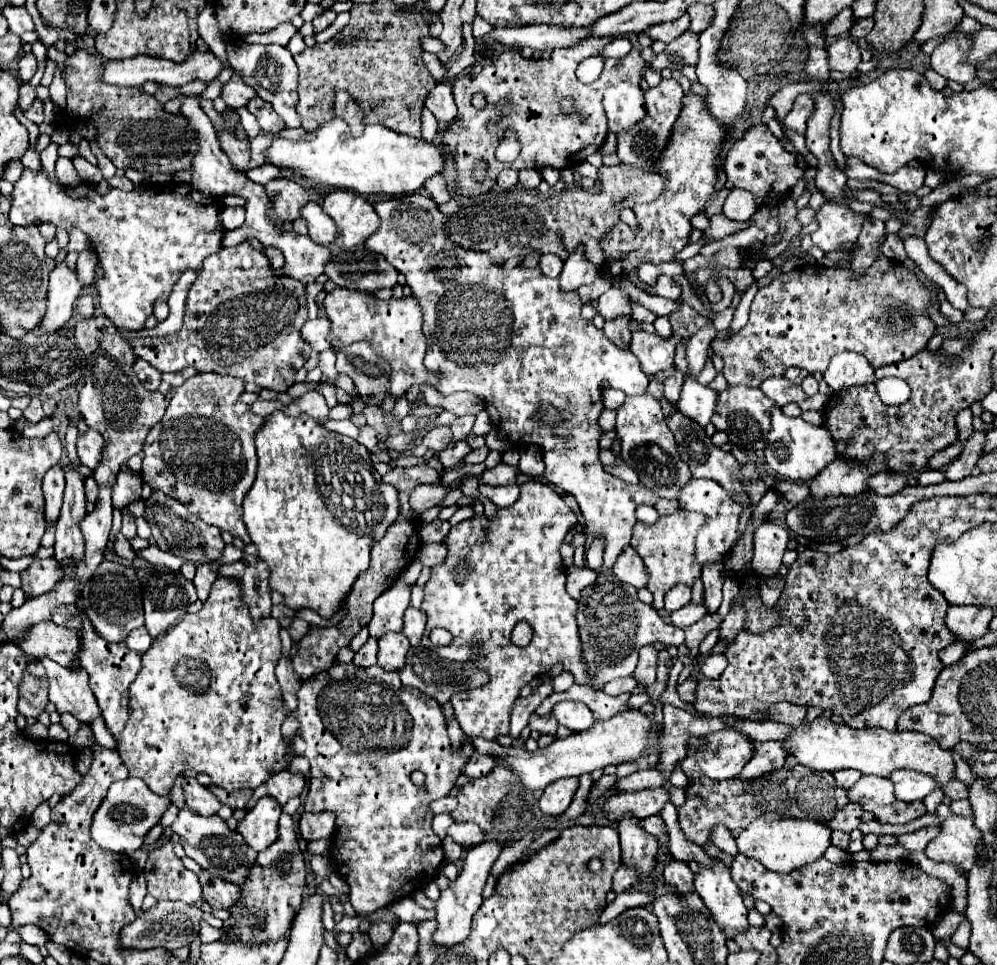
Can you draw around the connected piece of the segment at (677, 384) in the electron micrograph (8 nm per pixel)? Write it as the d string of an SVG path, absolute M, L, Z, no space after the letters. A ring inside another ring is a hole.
M675 371L675 375L665 381L665 387L663 387L665 399L671 401L671 403L677 403L679 393L681 393L681 385L683 385L683 373L681 371Z

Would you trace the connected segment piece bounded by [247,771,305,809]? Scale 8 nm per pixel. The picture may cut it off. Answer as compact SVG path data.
M281 771L273 775L269 781L265 781L261 787L255 789L253 797L249 799L247 809L251 809L261 797L275 797L281 805L285 805L291 797L299 797L305 787L305 776L301 773L289 773Z

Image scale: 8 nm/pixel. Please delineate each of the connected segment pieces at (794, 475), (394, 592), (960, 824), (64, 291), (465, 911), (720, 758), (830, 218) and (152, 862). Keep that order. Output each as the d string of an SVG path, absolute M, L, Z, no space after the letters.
M771 407L767 413L771 417L771 429L769 429L767 443L765 443L765 463L775 473L775 477L785 479L785 481L795 481L795 483L811 481L829 463L833 463L833 459L837 459L835 441L825 427L811 425L811 423L803 421L801 417L797 417L797 419L787 417L787 415L783 415L783 411L779 407Z
M399 579L381 595L381 599L375 601L375 613L369 623L369 637L379 639L381 635L389 631L401 631L403 629L403 613L409 607L409 587Z
M945 803L937 805L935 813L943 819L941 835L929 843L925 855L935 863L959 865L967 873L981 855L981 831L973 825L973 817L953 815Z
M65 261L55 267L49 275L49 297L47 297L47 313L39 325L41 333L51 333L61 329L73 313L77 299L81 297L83 285L77 279L77 271L71 269Z
M489 841L489 843L481 843L473 849L469 849L465 863L463 863L463 871L459 873L457 881L451 883L445 891L441 891L441 897L435 903L435 921L437 921L437 929L433 933L433 943L441 945L441 947L455 947L459 943L463 943L469 937L471 931L471 917L475 915L475 911L481 907L481 889L489 877L489 869L495 863L495 859L501 853L501 845L497 841Z
M735 729L709 733L703 739L707 749L689 747L687 757L681 761L681 769L687 777L707 775L715 781L737 777L755 753L751 737Z
M825 203L817 211L819 229L811 235L813 245L823 251L835 251L845 243L855 243L861 233L861 225L867 215L853 213L849 207L837 203Z
M171 839L149 853L145 875L149 881L147 891L155 899L181 899L185 903L195 903L201 897L199 877L183 867L181 859L173 853Z

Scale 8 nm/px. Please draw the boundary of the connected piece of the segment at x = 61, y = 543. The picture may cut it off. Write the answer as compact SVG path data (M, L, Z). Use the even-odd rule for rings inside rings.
M71 469L71 471L65 471L65 479L67 479L67 487L65 487L63 507L61 507L61 515L55 531L55 559L81 561L85 555L85 541L79 529L79 523L87 515L85 491L83 491L85 477L79 471Z

